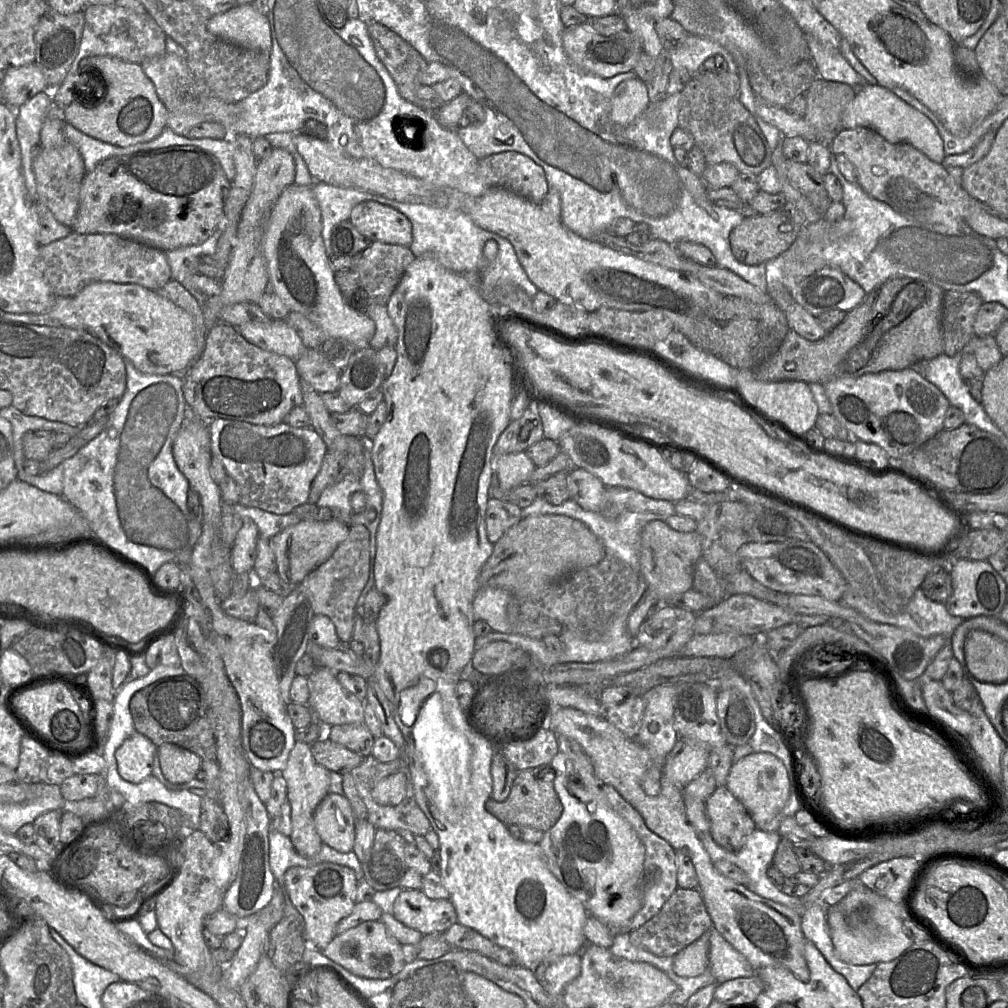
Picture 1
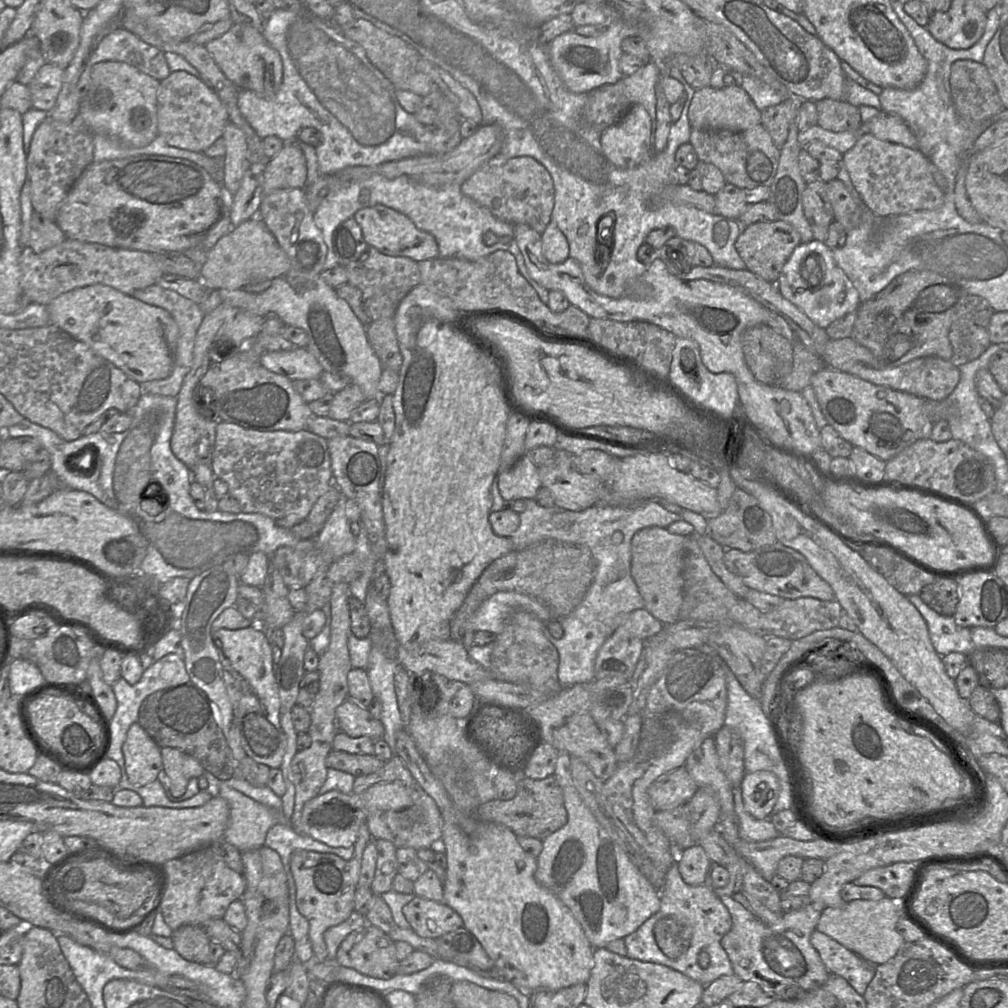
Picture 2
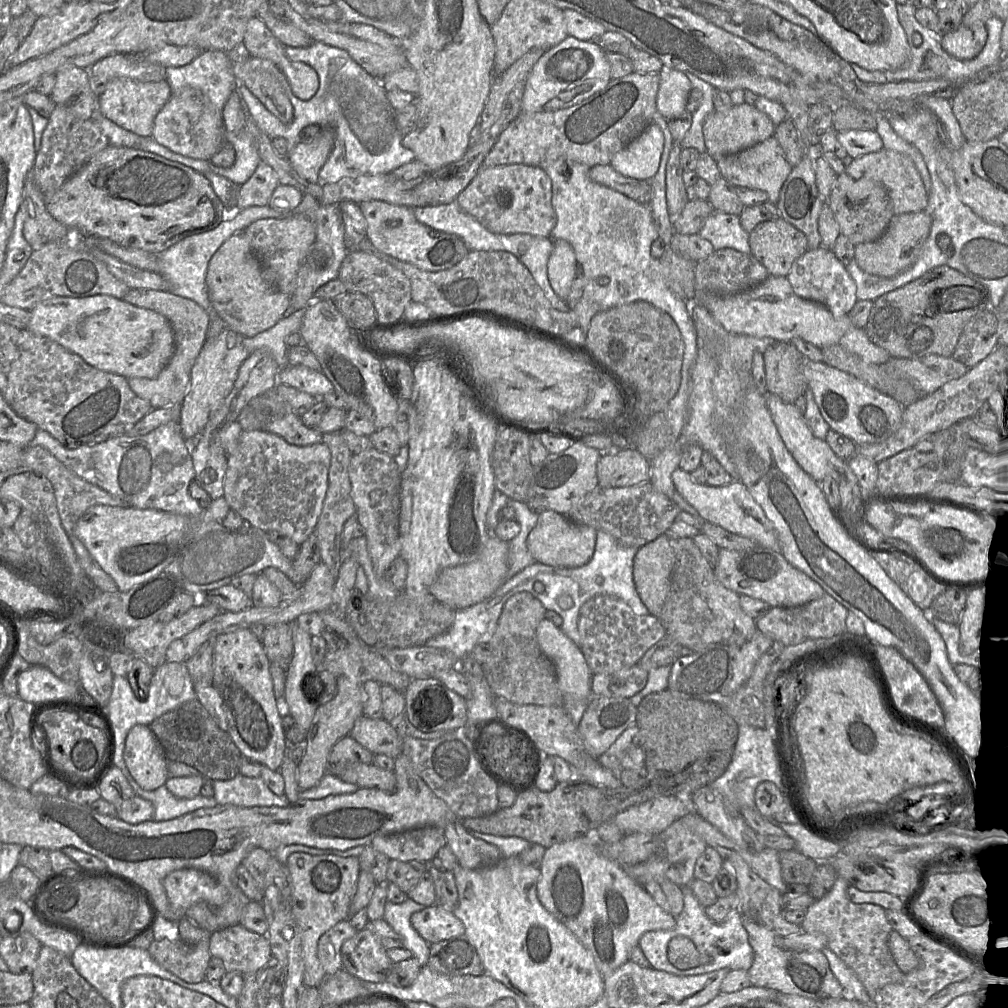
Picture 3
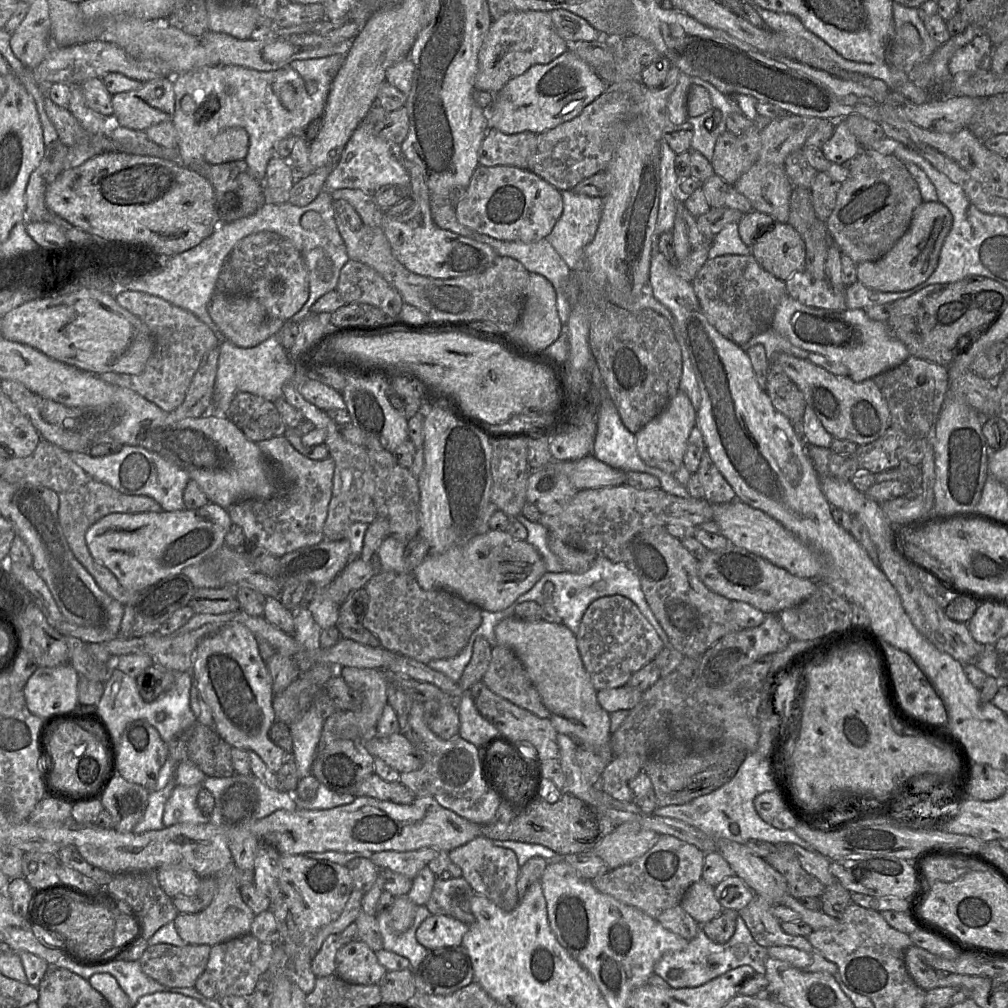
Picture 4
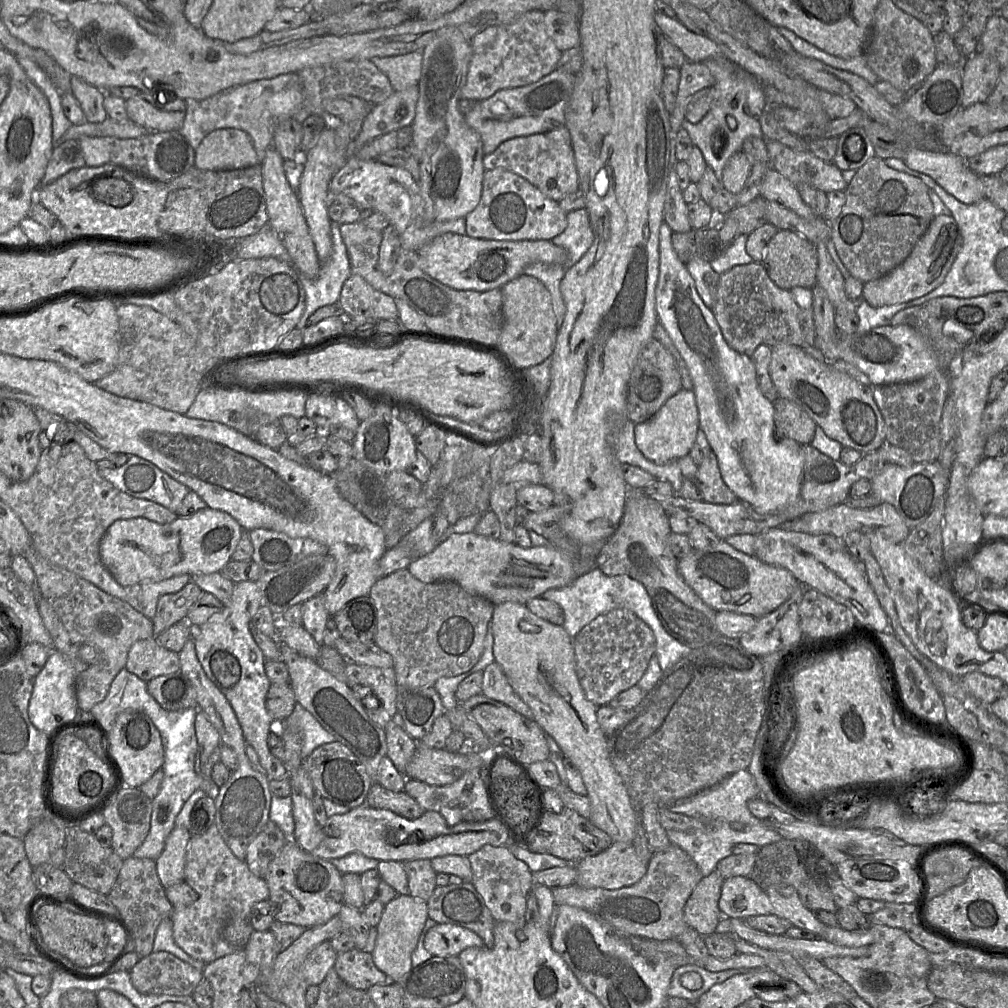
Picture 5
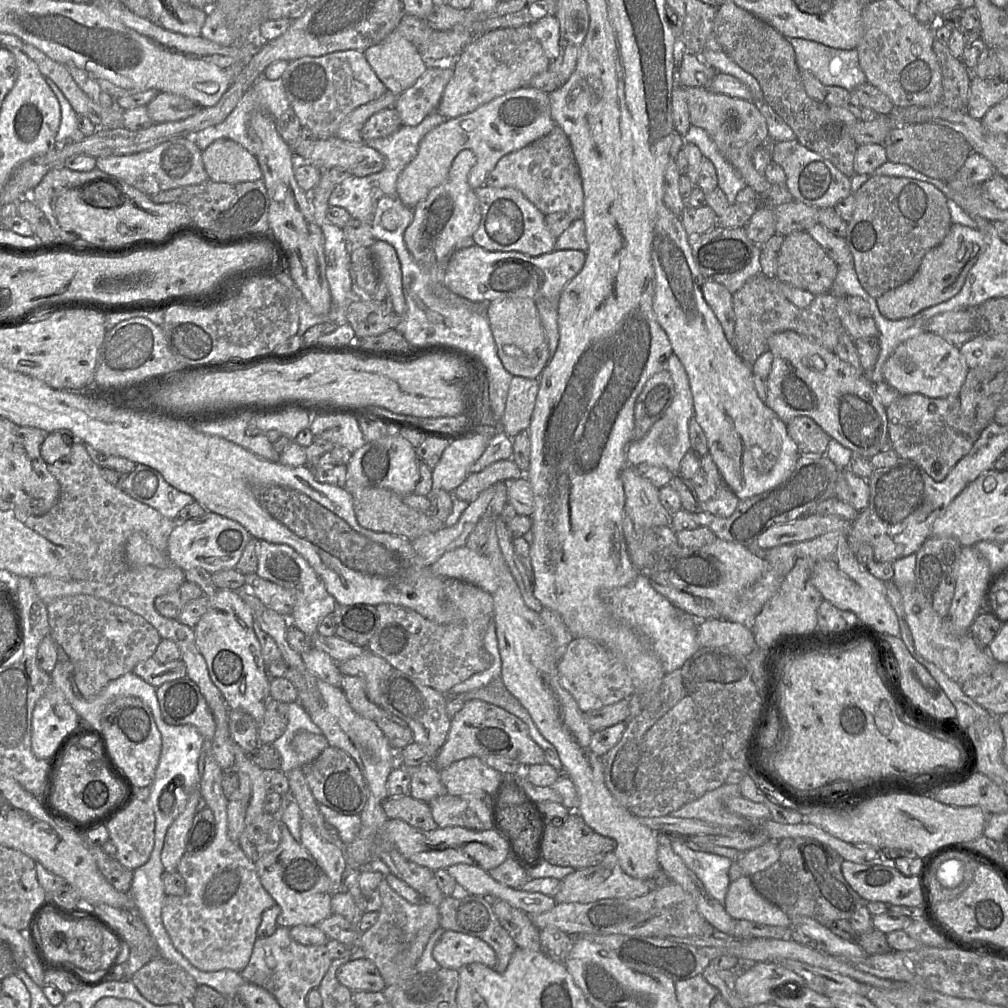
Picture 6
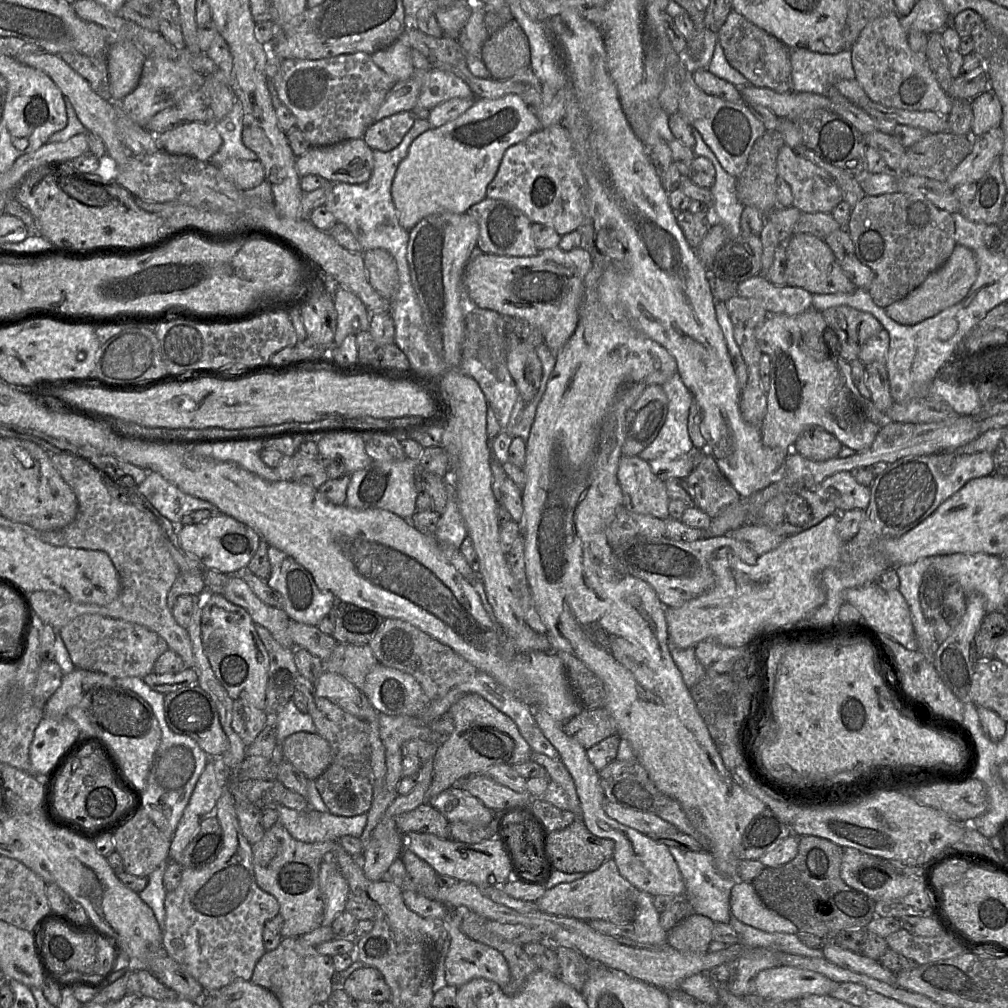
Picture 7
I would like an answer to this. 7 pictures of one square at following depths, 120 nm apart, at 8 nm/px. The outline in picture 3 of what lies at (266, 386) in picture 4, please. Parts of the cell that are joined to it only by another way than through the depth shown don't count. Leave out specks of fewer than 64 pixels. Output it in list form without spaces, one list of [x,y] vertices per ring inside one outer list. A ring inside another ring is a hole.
[[[302,308],[289,317],[282,318],[273,327],[254,337],[243,338],[243,346],[248,350],[249,354],[259,349],[267,350],[271,353],[280,369],[285,367],[288,365],[288,346],[285,339],[289,334],[299,331],[304,314],[305,308]]]

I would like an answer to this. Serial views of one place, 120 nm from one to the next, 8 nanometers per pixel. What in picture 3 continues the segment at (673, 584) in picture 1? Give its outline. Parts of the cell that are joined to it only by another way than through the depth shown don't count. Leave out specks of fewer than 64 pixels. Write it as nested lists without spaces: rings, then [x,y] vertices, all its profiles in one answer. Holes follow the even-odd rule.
[[[667,534],[637,549],[633,561],[633,579],[643,604],[651,615],[659,617],[670,588],[675,553]]]

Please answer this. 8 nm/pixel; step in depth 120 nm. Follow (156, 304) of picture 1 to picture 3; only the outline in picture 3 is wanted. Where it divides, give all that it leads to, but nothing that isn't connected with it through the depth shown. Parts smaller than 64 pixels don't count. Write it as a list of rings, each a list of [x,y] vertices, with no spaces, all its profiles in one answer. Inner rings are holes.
[[[109,295],[82,298],[51,297],[38,303],[30,311],[30,315],[27,330],[55,341],[99,370],[121,375],[127,379],[157,377],[168,364],[175,350],[171,324],[163,315]]]

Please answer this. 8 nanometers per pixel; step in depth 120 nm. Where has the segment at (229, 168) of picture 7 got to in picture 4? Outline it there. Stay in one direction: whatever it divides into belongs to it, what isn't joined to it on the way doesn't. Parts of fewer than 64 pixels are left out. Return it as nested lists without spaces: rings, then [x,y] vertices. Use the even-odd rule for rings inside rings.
[[[244,128],[222,130],[207,147],[204,158],[207,163],[219,164],[244,160],[249,149],[249,135]]]

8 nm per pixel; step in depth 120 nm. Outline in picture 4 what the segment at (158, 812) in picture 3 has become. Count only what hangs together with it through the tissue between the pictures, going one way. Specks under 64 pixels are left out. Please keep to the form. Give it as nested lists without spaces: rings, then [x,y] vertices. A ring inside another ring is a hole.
[[[201,784],[191,786],[175,786],[167,800],[162,822],[165,827],[175,824],[203,824],[209,816],[202,813],[197,805],[197,796],[202,789]]]

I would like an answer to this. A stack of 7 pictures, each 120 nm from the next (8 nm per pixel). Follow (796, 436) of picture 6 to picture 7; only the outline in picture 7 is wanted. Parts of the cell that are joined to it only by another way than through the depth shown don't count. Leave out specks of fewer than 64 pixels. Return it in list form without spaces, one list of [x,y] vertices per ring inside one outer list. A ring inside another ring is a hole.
[[[820,427],[807,428],[796,440],[794,451],[815,462],[838,458],[842,444]]]

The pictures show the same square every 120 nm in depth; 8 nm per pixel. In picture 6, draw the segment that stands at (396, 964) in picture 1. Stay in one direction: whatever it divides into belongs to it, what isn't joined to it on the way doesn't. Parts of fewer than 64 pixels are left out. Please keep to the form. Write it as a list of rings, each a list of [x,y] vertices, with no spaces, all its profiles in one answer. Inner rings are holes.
[[[366,957],[348,960],[338,968],[336,977],[352,992],[383,992],[386,987],[377,967]]]

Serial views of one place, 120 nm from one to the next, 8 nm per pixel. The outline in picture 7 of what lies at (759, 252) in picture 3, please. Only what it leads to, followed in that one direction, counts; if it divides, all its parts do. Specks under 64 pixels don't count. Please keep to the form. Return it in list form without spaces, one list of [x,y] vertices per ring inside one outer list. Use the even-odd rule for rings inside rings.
[[[810,234],[792,235],[785,244],[787,285],[802,288],[811,294],[851,294],[856,285],[845,275],[831,248]]]

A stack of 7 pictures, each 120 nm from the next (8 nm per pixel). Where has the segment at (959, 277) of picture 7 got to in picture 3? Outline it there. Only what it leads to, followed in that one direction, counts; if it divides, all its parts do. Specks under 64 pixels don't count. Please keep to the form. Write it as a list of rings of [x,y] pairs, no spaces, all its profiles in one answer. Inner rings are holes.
[[[926,211],[895,215],[879,239],[855,247],[854,259],[858,267],[867,274],[880,277],[893,277],[908,269],[919,257],[929,236],[931,223]]]

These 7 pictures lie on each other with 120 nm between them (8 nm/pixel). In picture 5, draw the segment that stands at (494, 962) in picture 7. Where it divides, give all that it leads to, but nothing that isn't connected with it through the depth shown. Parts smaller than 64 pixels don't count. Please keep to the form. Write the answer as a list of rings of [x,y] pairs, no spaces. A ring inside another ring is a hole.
[[[437,923],[426,934],[425,949],[432,956],[459,956],[466,948],[484,947],[483,940],[473,931],[461,926]]]

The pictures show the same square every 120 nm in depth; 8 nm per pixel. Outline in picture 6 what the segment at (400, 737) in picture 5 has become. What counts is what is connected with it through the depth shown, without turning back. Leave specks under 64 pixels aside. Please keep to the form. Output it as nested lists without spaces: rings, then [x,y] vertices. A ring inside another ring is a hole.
[[[433,763],[408,767],[406,770],[411,777],[409,793],[413,798],[428,803],[438,796],[448,794]]]

